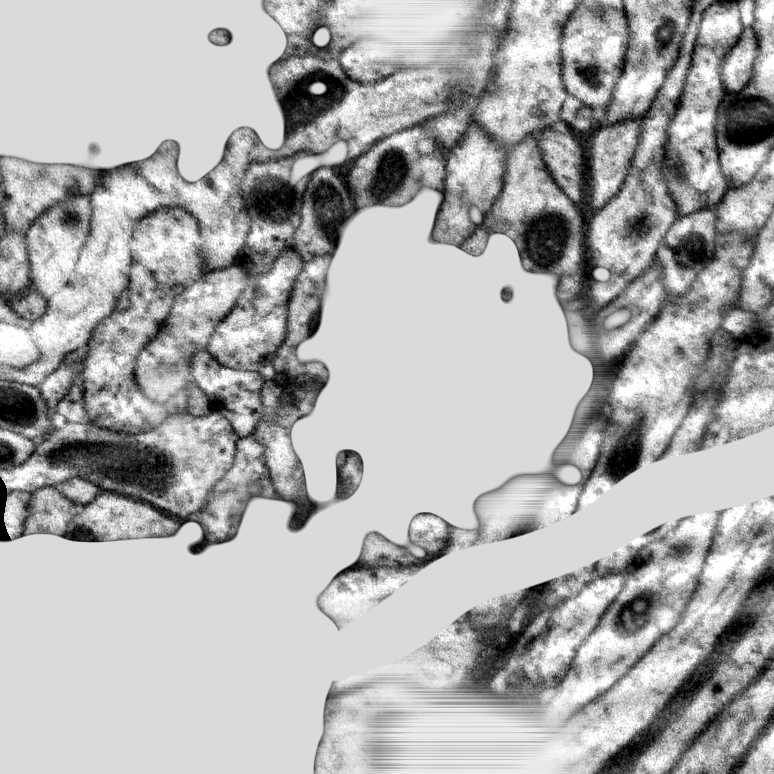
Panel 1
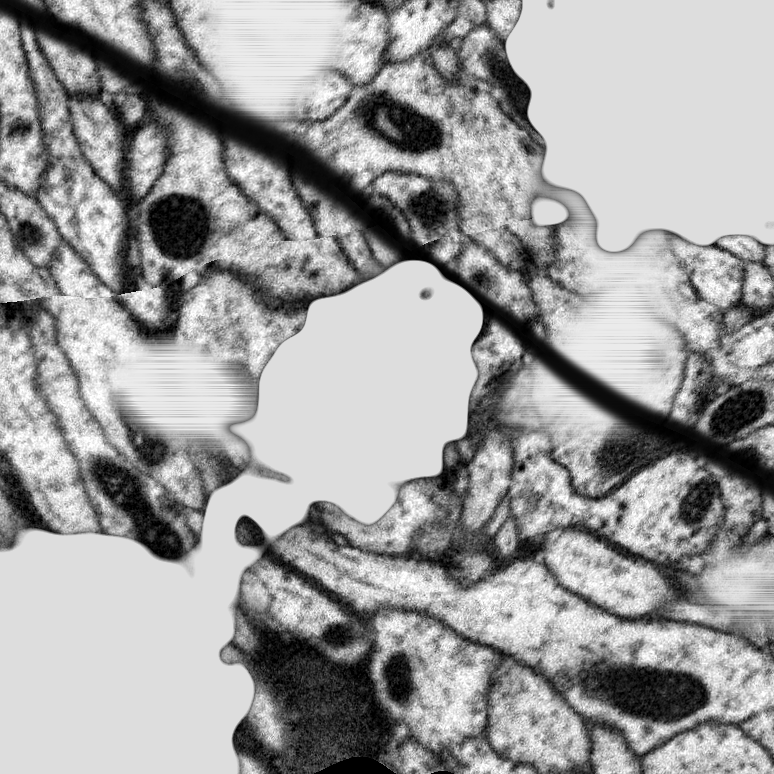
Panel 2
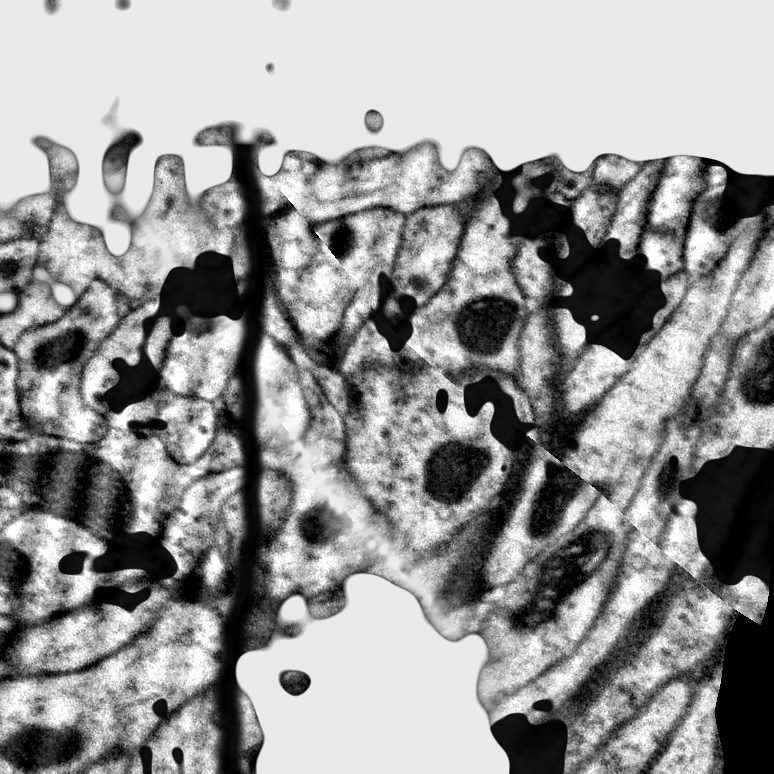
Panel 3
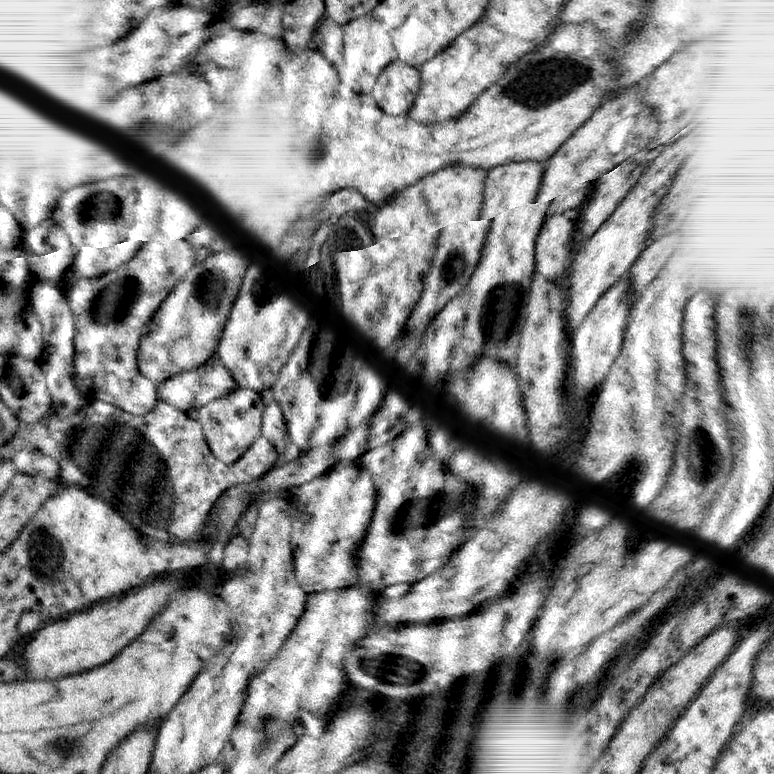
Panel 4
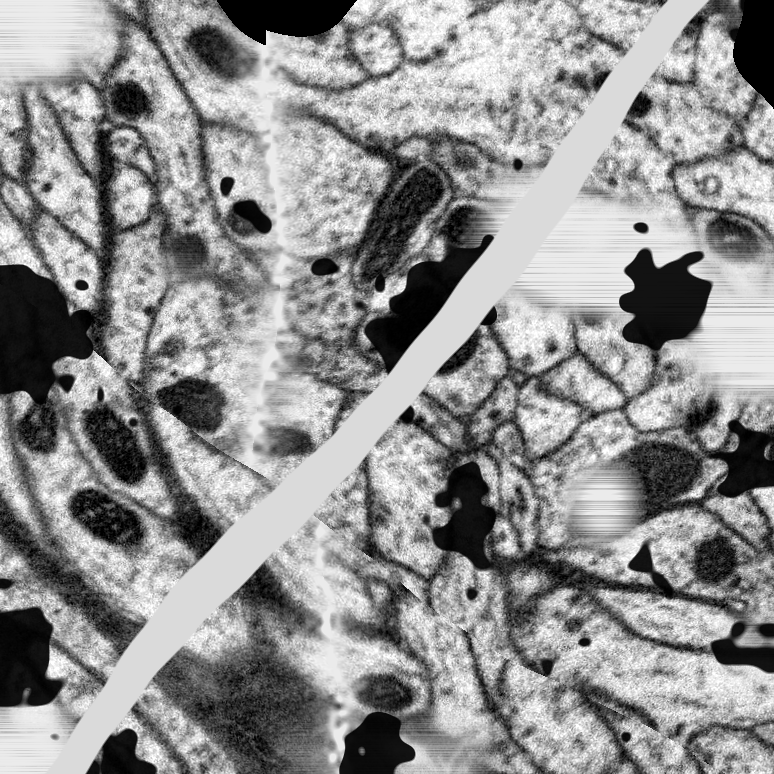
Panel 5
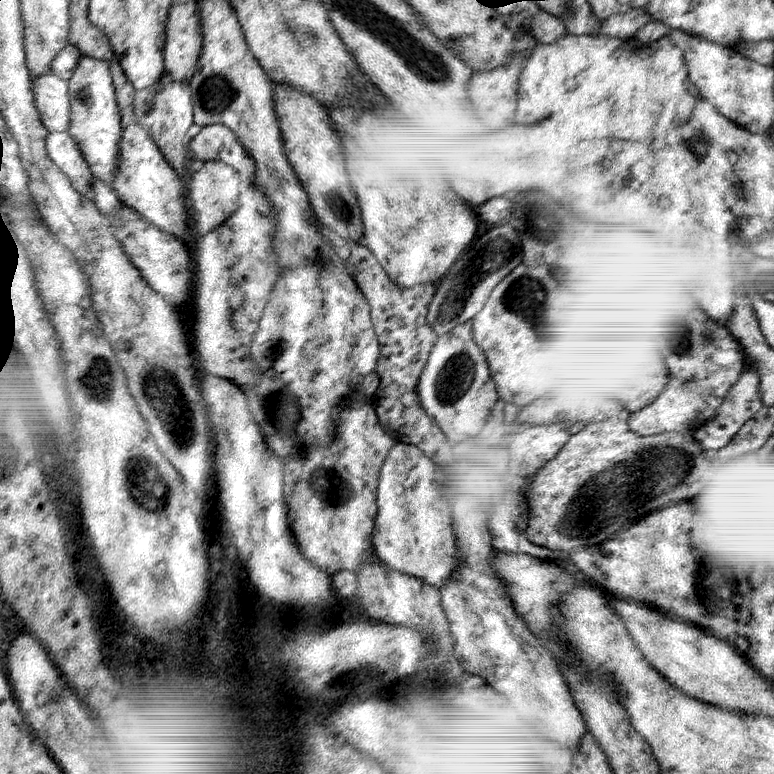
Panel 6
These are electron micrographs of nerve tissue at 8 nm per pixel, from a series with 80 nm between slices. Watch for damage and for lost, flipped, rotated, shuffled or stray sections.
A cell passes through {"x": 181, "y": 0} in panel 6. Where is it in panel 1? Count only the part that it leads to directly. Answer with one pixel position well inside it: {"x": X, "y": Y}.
{"x": 594, "y": 47}

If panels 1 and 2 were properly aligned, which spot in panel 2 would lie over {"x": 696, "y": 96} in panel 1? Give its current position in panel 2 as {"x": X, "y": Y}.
{"x": 19, "y": 83}

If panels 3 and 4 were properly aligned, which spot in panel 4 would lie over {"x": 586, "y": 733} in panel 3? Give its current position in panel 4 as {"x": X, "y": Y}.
{"x": 633, "y": 685}

